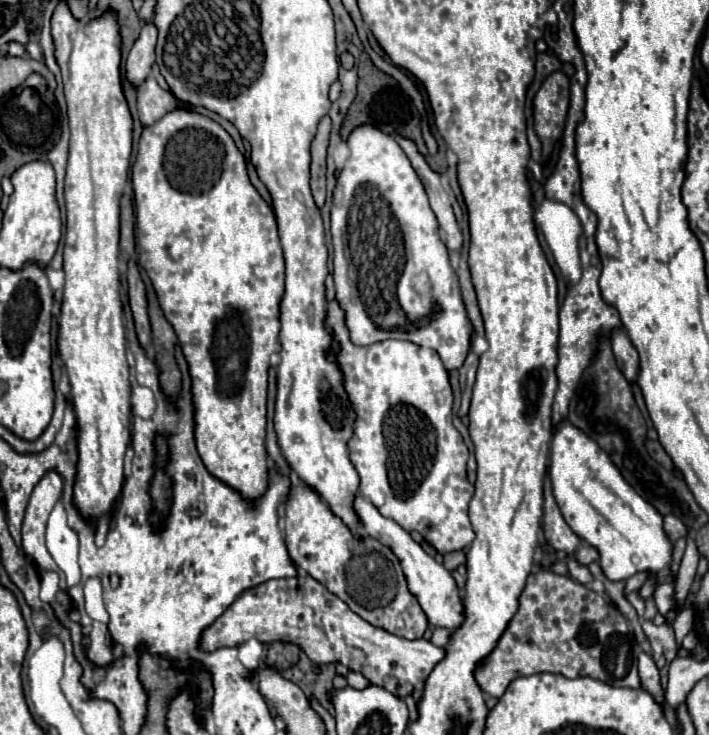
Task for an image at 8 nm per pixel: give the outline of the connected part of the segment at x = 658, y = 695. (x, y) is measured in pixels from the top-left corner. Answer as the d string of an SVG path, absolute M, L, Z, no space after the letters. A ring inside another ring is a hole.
M647 653L639 655L639 677L641 677L643 689L647 689L659 703L663 703L663 691L659 685L659 671L655 667L653 657Z

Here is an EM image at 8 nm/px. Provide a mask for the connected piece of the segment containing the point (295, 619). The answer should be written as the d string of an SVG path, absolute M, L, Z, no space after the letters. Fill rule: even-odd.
M291 577L291 579L271 579L267 583L261 583L253 589L243 591L237 601L209 627L203 631L201 647L205 651L215 651L219 647L235 647L241 645L247 639L259 639L261 643L271 641L289 641L299 645L307 657L315 663L343 663L345 667L353 671L361 671L373 685L385 687L387 691L405 697L413 691L421 691L427 675L431 669L445 657L445 649L435 647L431 641L425 639L401 639L397 635L391 635L383 629L377 629L363 621L359 615L355 615L337 595L327 591L319 581L311 577Z

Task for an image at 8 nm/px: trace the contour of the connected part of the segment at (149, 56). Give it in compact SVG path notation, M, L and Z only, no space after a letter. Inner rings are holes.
M145 23L139 39L135 41L125 61L125 77L135 89L139 89L141 83L149 77L151 65L155 61L155 43L157 43L157 29L153 27L153 23Z

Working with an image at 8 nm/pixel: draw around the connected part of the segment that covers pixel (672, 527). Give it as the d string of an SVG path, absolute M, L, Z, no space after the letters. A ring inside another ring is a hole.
M667 515L665 517L665 531L671 537L671 541L677 541L677 539L681 539L681 537L687 535L685 523L681 519L675 519L675 515Z

